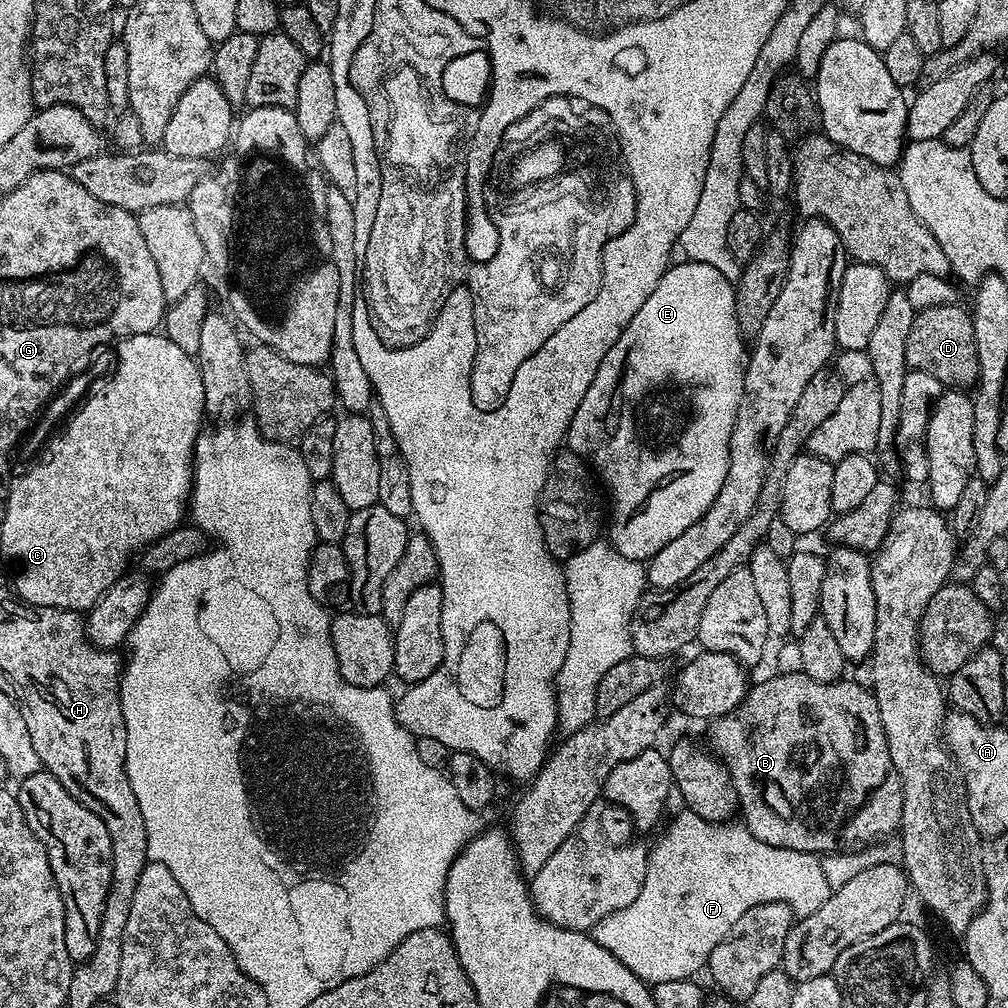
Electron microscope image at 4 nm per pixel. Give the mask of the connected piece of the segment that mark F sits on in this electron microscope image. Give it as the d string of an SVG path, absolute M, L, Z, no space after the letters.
M680 810L680 813L673 818L672 826L661 834L660 841L654 846L651 845L648 854L646 882L642 886L642 890L638 890L638 898L634 898L634 902L630 902L630 906L626 906L614 914L602 918L602 922L598 922L596 927L591 929L590 934L596 939L598 946L610 950L610 954L614 954L614 958L618 958L618 962L622 962L622 966L629 968L638 979L644 981L649 986L655 986L662 982L691 980L697 975L695 972L699 968L703 969L707 965L714 946L718 946L723 940L727 940L729 936L733 935L732 927L734 922L738 922L738 918L742 918L742 914L746 914L746 910L754 910L754 906L765 904L766 902L778 902L779 904L788 905L797 917L814 914L814 910L818 910L818 906L822 906L822 902L826 902L826 898L830 898L830 894L833 892L830 883L826 882L822 864L821 857L815 852L799 852L798 850L775 848L758 838L754 838L754 834L750 834L750 830L745 828L743 823L725 822L712 824L706 818L698 818L698 814Z

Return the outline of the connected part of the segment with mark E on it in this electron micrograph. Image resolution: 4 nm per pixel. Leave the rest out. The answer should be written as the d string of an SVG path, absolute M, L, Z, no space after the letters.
M689 262L687 264L673 264L669 267L664 277L658 282L658 286L654 286L654 294L650 294L650 298L646 298L646 302L642 302L642 310L638 310L638 314L634 314L634 318L630 318L626 330L622 330L618 342L614 342L614 346L610 346L610 350L606 350L606 358L602 358L602 366L598 366L598 374L594 374L594 382L590 382L590 390L586 390L586 398L582 398L578 411L575 412L574 418L570 422L566 437L566 448L567 451L582 457L595 469L598 476L598 471L600 471L601 478L608 483L608 492L612 495L612 525L609 528L607 525L606 532L607 535L608 532L612 535L610 543L612 547L618 550L618 554L641 562L651 560L654 554L658 554L658 550L662 550L662 546L666 546L666 542L674 542L674 538L678 538L678 534L682 534L682 530L690 530L690 526L694 526L694 522L698 522L698 518L702 518L702 514L706 514L706 510L710 510L714 498L718 498L718 490L722 490L722 482L726 482L726 466L730 454L730 434L734 430L734 418L738 414L738 406L742 402L742 394L744 393L744 370L746 367L746 344L744 348L744 343L746 343L746 340L740 331L736 317L736 290L733 281L722 278L722 274L718 274L718 270L714 270L714 266Z

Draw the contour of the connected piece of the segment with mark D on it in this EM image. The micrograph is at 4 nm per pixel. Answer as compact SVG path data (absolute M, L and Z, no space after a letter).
M954 303L950 306L919 309L914 318L914 326L910 326L910 334L906 334L906 362L909 369L914 372L934 374L934 378L938 378L941 386L951 386L956 390L964 390L975 385L978 378L978 350L974 350L972 314L967 307L960 307L959 303Z

